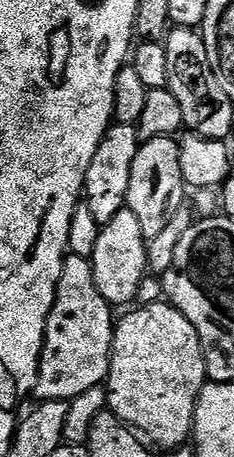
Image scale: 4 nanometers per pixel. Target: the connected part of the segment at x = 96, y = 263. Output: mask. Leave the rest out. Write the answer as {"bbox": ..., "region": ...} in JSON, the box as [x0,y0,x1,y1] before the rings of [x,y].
{"bbox":[90,209,148,308],"region":[[[124,209],[117,212],[113,220],[101,227],[90,261],[93,281],[97,289],[101,289],[101,297],[105,297],[112,308],[126,308],[136,302],[134,299],[143,287],[143,275],[148,274],[147,250],[148,240],[141,233],[141,221],[137,221],[131,211]]]}

